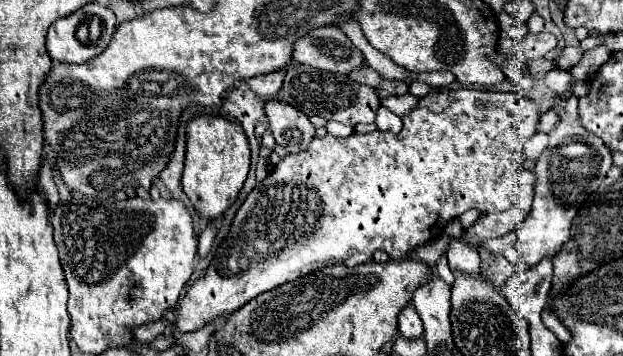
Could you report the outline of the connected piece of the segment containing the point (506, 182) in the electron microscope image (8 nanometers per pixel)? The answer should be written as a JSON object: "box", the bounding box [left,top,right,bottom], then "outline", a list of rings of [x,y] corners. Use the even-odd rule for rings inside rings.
{"box":[171,88,539,334],"outline":[[[453,88],[453,90],[429,92],[427,96],[423,96],[419,100],[419,106],[403,116],[403,130],[399,134],[389,134],[389,132],[375,130],[371,134],[351,134],[349,138],[335,138],[331,134],[327,134],[325,138],[313,138],[313,142],[309,144],[309,148],[305,152],[285,156],[273,168],[273,172],[265,180],[257,182],[257,186],[245,198],[245,202],[241,204],[241,208],[237,210],[237,214],[233,218],[233,224],[229,228],[229,236],[225,236],[221,240],[221,244],[219,244],[219,248],[217,248],[207,272],[201,278],[197,278],[187,288],[187,292],[183,294],[179,304],[175,308],[171,308],[175,330],[179,334],[201,330],[201,328],[205,328],[209,322],[213,322],[217,318],[231,316],[231,312],[239,310],[241,306],[245,306],[255,296],[277,288],[279,284],[287,284],[287,282],[299,280],[299,278],[303,278],[303,276],[307,276],[311,272],[317,272],[321,268],[335,266],[335,264],[345,264],[349,268],[355,268],[359,264],[369,262],[377,250],[383,250],[393,260],[399,260],[409,250],[415,250],[415,248],[419,248],[419,246],[423,246],[423,244],[427,244],[431,240],[437,240],[443,234],[447,222],[457,218],[457,216],[461,216],[469,208],[477,208],[483,214],[507,210],[515,202],[513,178],[515,178],[517,168],[523,164],[523,142],[535,134],[537,120],[539,120],[537,104],[529,102],[527,98],[523,98],[523,96],[515,94],[515,92],[503,94],[503,92],[483,92],[483,90],[469,90],[469,88]]]}

